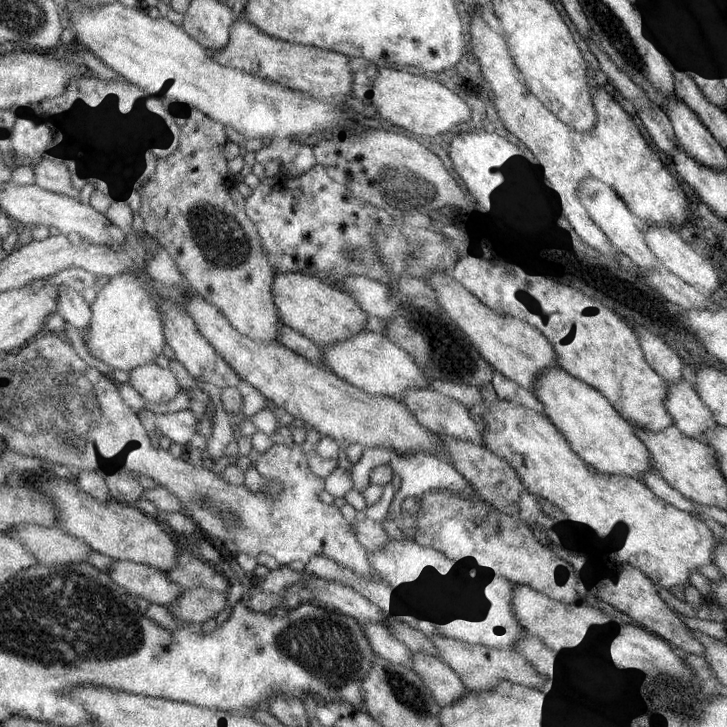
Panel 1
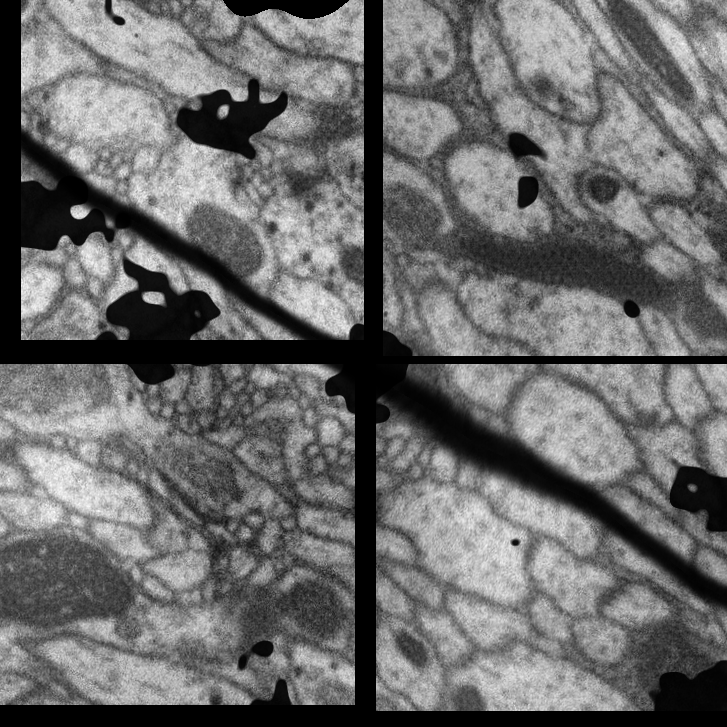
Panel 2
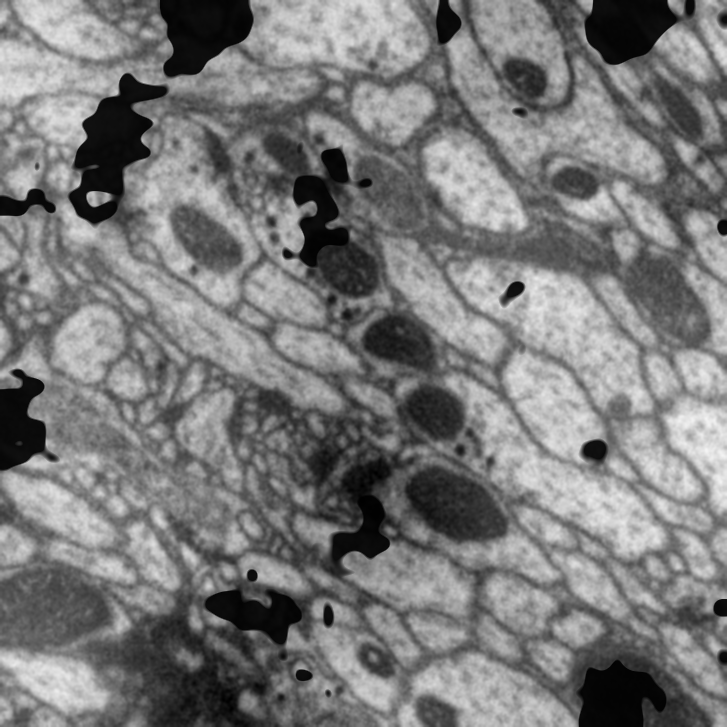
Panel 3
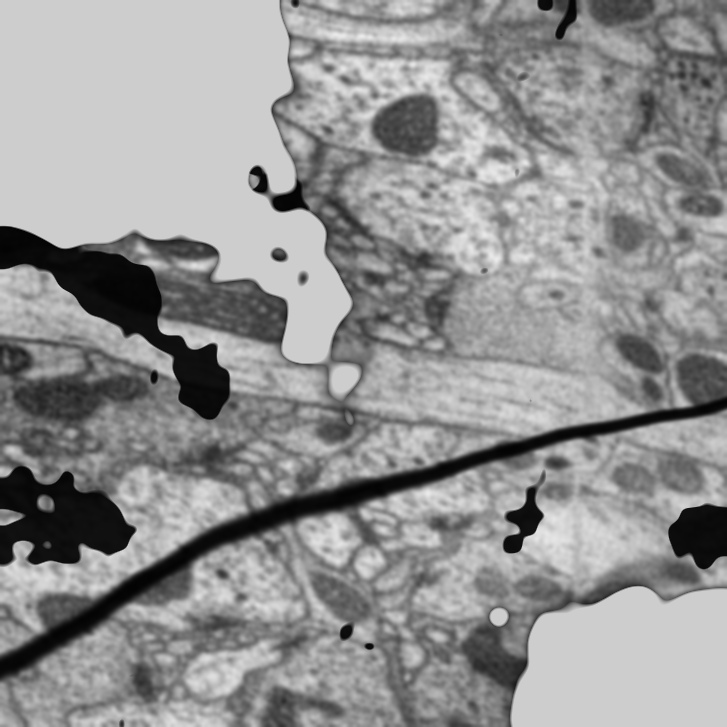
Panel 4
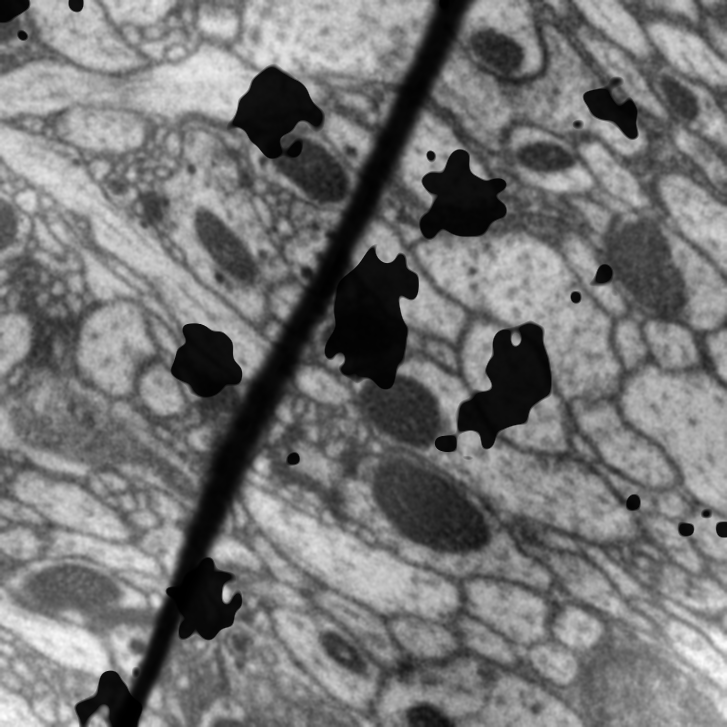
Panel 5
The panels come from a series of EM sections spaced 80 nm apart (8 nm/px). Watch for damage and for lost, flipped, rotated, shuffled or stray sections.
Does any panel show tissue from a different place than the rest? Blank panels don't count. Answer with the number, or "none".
4

